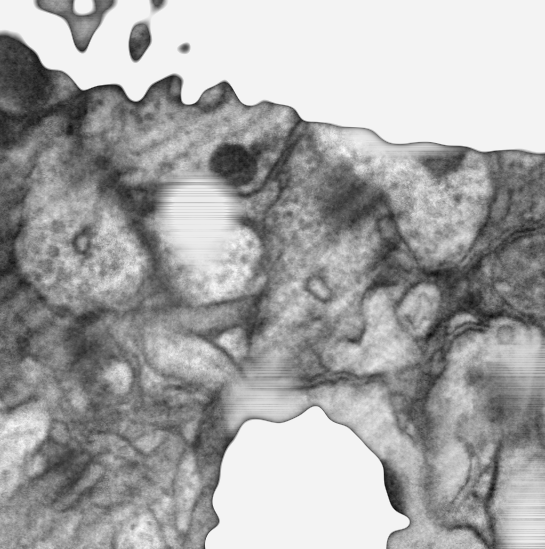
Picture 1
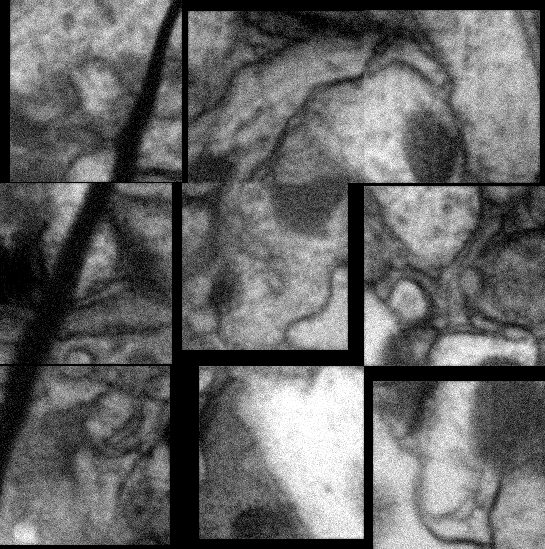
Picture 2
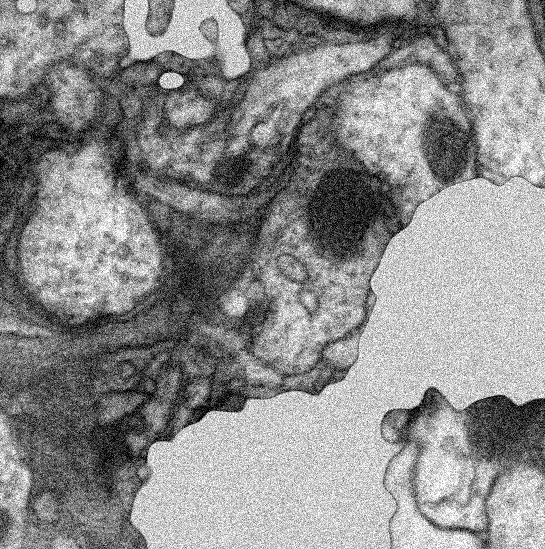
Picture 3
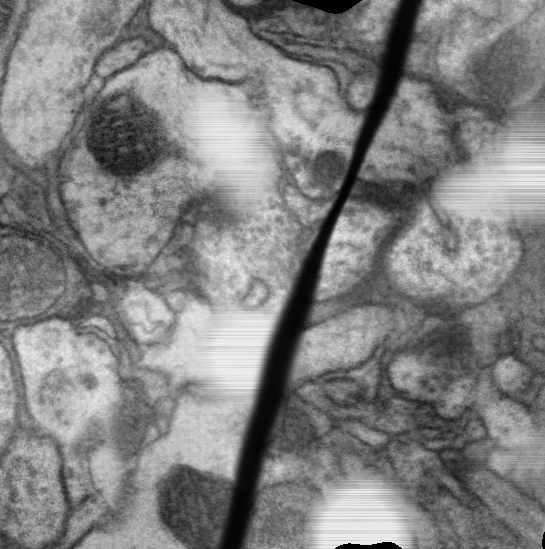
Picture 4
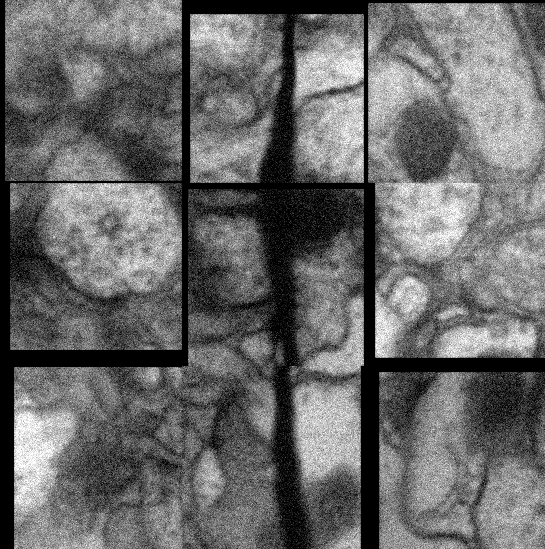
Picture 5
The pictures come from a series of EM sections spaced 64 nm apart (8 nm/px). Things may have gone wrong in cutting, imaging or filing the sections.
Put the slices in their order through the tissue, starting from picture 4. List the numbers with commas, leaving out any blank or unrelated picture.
4, 1, 5, 2, 3

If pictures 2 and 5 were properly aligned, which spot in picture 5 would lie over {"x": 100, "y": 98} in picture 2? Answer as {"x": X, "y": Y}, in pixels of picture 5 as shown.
{"x": 88, "y": 91}

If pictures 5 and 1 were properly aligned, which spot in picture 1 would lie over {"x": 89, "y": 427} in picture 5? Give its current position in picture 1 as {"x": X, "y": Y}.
{"x": 59, "y": 428}

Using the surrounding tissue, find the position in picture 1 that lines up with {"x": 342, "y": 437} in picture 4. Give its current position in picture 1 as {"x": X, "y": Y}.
{"x": 173, "y": 444}

